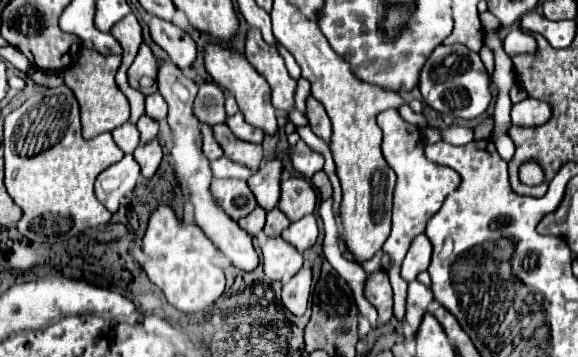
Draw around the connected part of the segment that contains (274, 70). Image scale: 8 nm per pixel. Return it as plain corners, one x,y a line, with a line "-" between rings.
251,29
247,33
247,45
245,45
245,57
249,63
261,73
267,83
271,85
271,95
273,95
273,107
291,111
295,107
295,89
297,81
291,79
291,75
285,69
283,57
279,51
271,45
267,45
257,33
257,29

